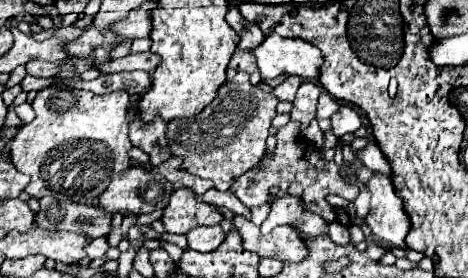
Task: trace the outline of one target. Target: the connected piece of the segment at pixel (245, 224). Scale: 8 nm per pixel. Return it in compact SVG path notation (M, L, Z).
M236 216L234 226L242 236L244 250L258 254L260 258L276 258L280 262L302 262L308 256L308 246L292 228L274 228L268 236L262 236L258 226L250 220Z

